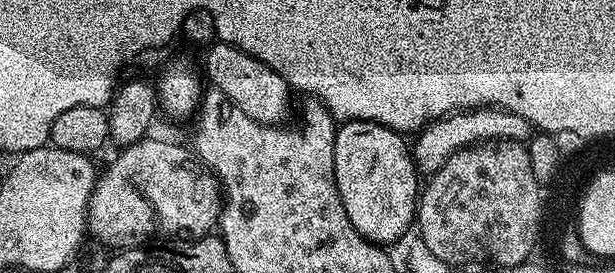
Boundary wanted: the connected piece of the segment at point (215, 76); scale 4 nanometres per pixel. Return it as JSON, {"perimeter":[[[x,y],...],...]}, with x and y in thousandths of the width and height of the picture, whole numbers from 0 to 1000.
{"perimeter":[[[361,154],[345,158],[335,183],[330,271],[348,326],[363,337],[385,396],[418,451],[455,458],[468,436],[473,319],[439,242],[415,220],[384,168]]]}

